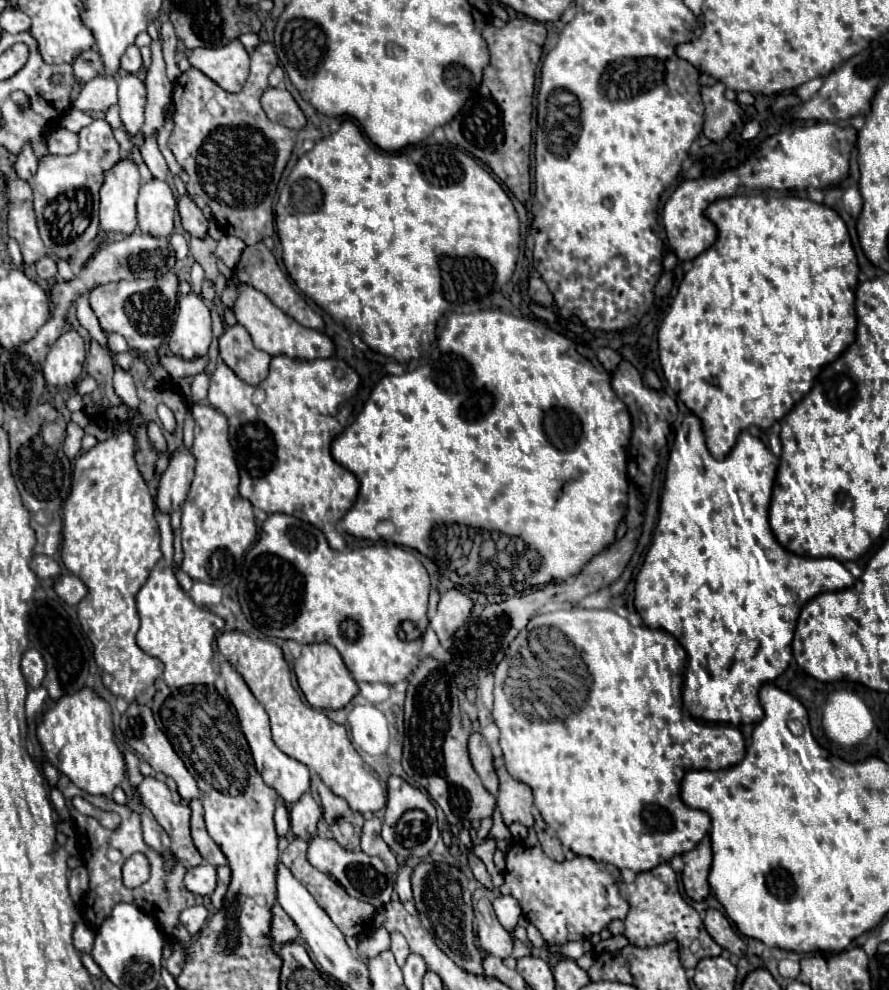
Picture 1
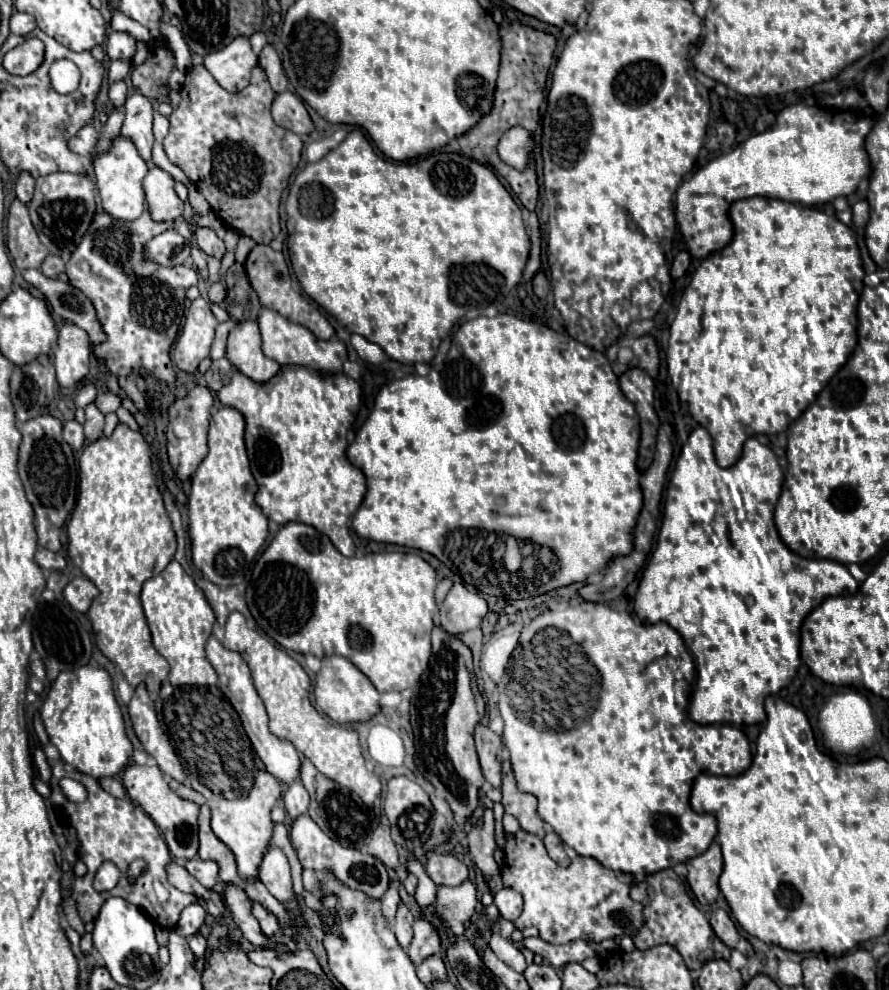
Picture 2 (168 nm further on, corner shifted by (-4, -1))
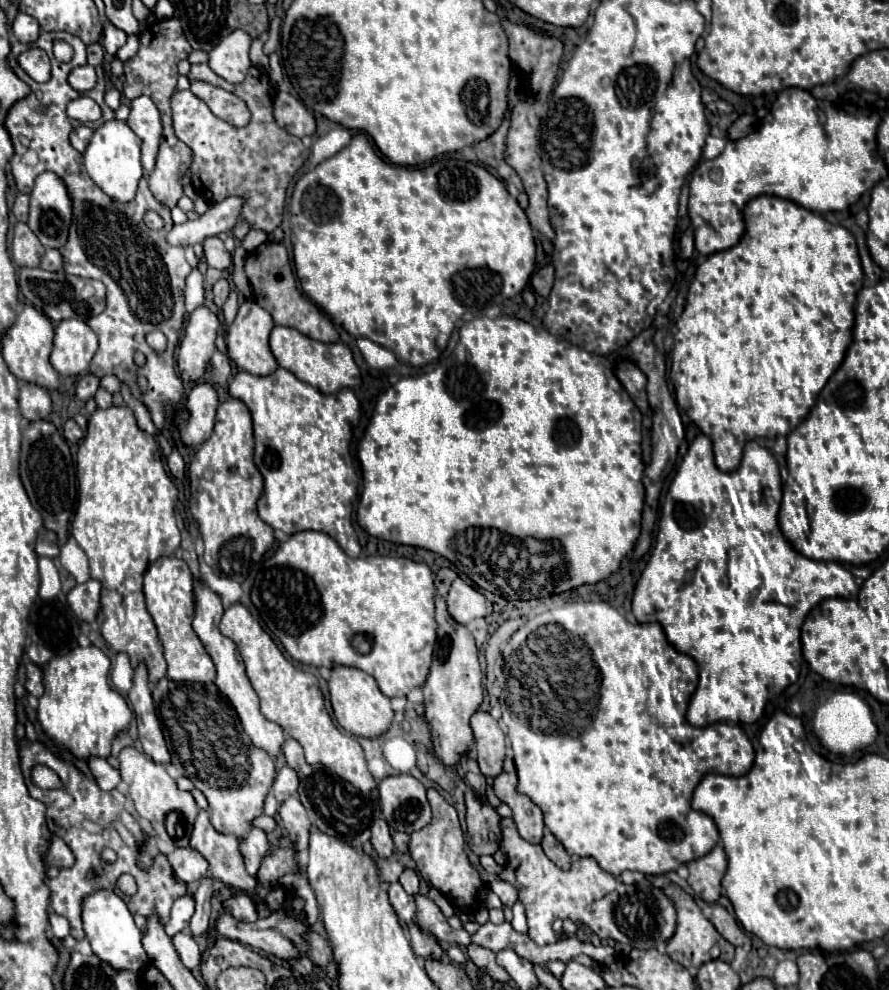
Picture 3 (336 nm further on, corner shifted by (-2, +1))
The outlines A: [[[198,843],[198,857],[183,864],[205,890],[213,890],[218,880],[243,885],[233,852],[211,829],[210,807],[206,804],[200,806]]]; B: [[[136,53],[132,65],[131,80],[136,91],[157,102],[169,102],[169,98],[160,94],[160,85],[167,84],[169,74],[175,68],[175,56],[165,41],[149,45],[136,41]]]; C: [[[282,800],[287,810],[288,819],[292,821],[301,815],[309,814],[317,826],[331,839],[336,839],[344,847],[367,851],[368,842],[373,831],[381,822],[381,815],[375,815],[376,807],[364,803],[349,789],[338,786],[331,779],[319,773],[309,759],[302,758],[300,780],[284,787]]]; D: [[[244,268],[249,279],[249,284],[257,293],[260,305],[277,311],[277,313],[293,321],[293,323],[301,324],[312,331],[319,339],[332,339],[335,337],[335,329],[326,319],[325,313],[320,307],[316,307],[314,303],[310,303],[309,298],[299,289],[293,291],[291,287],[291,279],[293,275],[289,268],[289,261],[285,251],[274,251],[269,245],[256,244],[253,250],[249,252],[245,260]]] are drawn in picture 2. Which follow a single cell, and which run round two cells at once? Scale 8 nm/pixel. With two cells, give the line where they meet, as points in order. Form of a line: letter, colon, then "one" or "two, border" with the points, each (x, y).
A: two, border (198, 856), (205, 860), (210, 859), (216, 864), (219, 879)
B: two, border (149, 45), (146, 58), (141, 64), (134, 66)
C: two, border (300, 780), (310, 798), (308, 813)
D: one

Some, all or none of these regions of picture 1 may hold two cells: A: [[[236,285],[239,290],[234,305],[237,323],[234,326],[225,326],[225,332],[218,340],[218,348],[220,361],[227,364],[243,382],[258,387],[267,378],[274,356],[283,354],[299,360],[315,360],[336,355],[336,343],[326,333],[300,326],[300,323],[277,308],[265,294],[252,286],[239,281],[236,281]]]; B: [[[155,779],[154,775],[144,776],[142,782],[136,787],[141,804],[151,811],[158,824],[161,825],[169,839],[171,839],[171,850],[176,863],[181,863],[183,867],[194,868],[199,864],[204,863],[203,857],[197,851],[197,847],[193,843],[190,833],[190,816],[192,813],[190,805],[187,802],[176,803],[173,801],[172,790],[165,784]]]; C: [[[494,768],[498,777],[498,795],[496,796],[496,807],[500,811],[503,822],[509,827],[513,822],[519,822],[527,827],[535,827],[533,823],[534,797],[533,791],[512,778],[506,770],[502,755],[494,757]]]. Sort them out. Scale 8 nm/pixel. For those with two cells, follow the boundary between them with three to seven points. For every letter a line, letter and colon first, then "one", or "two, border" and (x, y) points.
A: two, border (237, 323), (240, 323), (246, 329), (252, 343), (271, 357)
B: one
C: one

